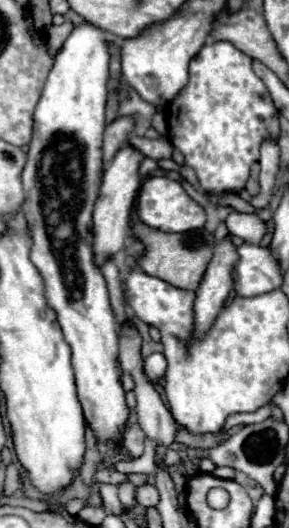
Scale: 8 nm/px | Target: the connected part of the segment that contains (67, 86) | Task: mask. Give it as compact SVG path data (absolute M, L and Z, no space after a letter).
M78 25L64 41L54 67L44 83L42 97L34 111L34 137L28 149L28 163L22 173L24 181L24 217L28 223L28 233L32 239L30 259L44 279L46 303L56 311L56 321L64 333L66 343L72 349L72 367L76 375L78 399L84 409L84 417L90 427L96 431L100 441L100 451L106 455L114 453L112 439L124 429L128 419L128 407L124 401L124 389L120 383L122 369L118 367L118 323L108 299L108 289L104 275L94 263L92 253L92 209L98 197L98 187L102 181L102 133L106 127L104 109L106 109L106 83L108 73L108 49L106 37L94 25Z

